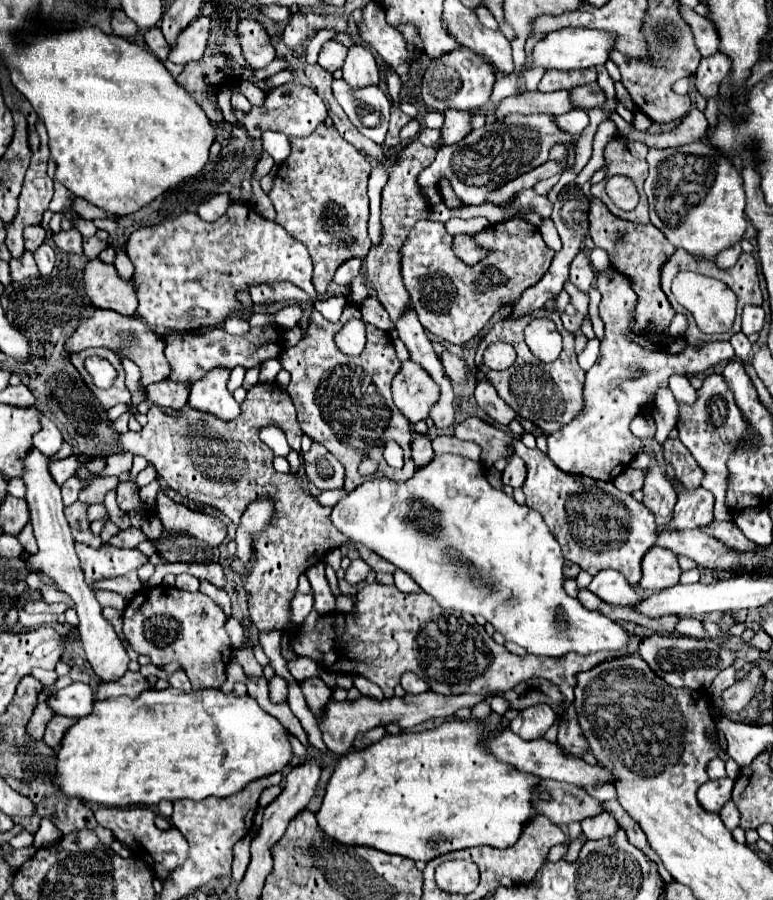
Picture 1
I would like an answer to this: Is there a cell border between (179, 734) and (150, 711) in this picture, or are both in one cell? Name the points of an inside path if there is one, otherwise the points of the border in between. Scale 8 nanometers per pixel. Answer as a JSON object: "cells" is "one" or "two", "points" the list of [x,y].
{"cells":"one","points":[[165,722]]}

